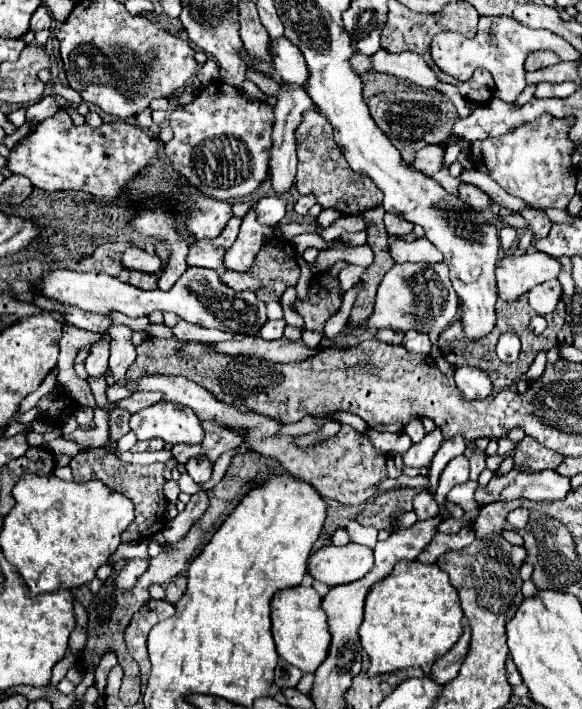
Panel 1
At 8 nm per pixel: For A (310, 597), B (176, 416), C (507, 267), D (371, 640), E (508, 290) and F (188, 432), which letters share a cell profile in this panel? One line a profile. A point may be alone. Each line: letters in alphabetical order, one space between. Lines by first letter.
A
B F
C E
D

